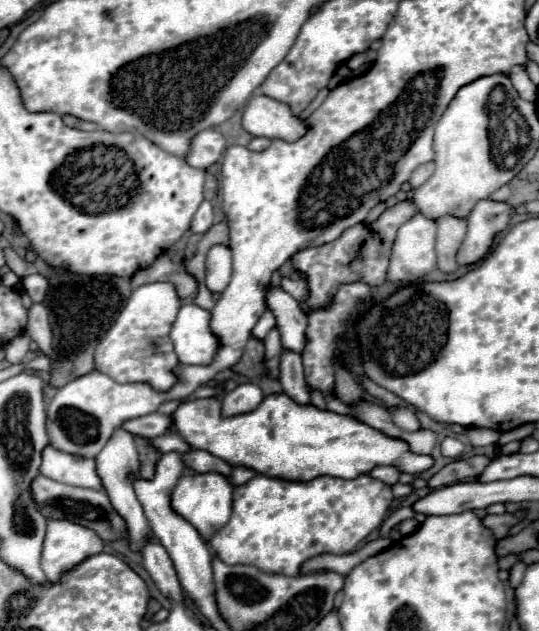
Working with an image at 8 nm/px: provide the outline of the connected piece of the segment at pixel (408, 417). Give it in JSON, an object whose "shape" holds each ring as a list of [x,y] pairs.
{"shape":[[[391,408],[389,412],[393,416],[393,422],[401,430],[407,430],[407,432],[419,430],[419,420],[417,420],[417,416],[415,416],[415,412],[411,408]]]}

